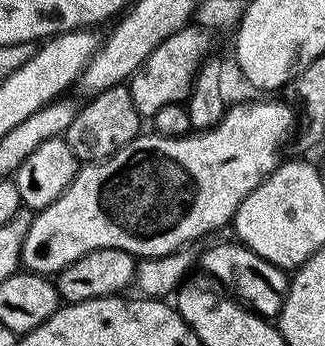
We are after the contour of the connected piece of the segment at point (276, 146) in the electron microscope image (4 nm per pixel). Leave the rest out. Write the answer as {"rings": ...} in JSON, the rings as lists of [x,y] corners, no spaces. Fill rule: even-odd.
{"rings":[[[253,101],[247,103],[238,103],[236,106],[229,106],[221,117],[220,123],[214,125],[211,130],[203,133],[189,133],[190,135],[147,135],[141,133],[137,135],[130,145],[118,149],[109,159],[103,159],[100,163],[90,163],[81,166],[77,170],[74,181],[65,191],[59,195],[49,207],[43,207],[35,212],[32,217],[32,224],[24,241],[24,247],[21,249],[20,262],[33,275],[43,275],[45,277],[55,276],[66,265],[78,261],[86,253],[90,253],[99,247],[109,247],[110,249],[122,249],[129,251],[131,255],[139,257],[141,260],[160,258],[163,255],[174,253],[180,247],[191,244],[195,239],[203,239],[211,231],[217,230],[222,226],[231,224],[236,218],[238,205],[257,187],[262,179],[276,170],[281,162],[280,150],[284,147],[284,142],[288,139],[288,134],[292,131],[292,111],[284,103],[260,103]]]}

